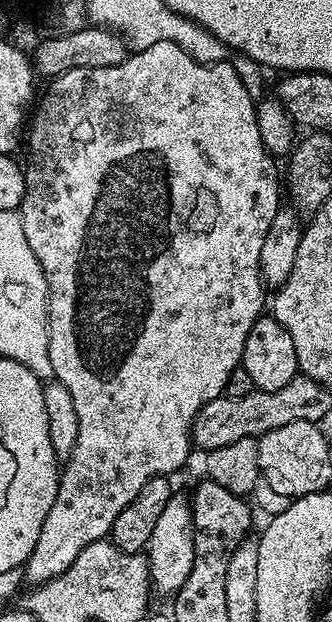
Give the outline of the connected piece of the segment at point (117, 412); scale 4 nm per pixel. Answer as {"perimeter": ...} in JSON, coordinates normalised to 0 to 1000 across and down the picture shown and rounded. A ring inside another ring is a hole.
{"perimeter":[[[479,68],[476,72],[452,74],[449,79],[401,82],[355,106],[199,113],[184,122],[154,124],[142,130],[145,143],[136,145],[133,156],[120,161],[120,169],[114,169],[114,161],[102,178],[93,182],[90,198],[78,206],[78,232],[84,225],[84,264],[78,257],[78,268],[72,270],[78,312],[66,318],[54,339],[66,350],[66,370],[78,376],[78,389],[90,395],[90,402],[102,402],[102,415],[114,415],[114,421],[127,428],[133,445],[139,447],[139,460],[145,461],[151,588],[157,590],[160,606],[187,621],[199,621],[199,627],[211,627],[211,640],[223,640],[223,661],[235,666],[235,711],[181,759],[181,778],[169,783],[169,799],[151,814],[151,826],[139,826],[139,839],[127,839],[127,859],[114,859],[114,871],[102,878],[90,897],[66,908],[66,921],[72,920],[75,929],[87,932],[81,936],[87,941],[136,939],[163,929],[175,929],[175,923],[196,920],[223,904],[223,897],[235,897],[235,891],[247,891],[247,884],[259,884],[259,878],[316,867],[334,857],[343,846],[343,833],[355,833],[355,826],[367,826],[367,820],[380,820],[380,814],[392,814],[392,807],[404,804],[416,794],[416,788],[428,788],[428,781],[446,772],[464,770],[467,765],[521,762],[518,759],[536,757],[563,743],[566,725],[581,725],[584,720],[572,699],[578,675],[596,666],[596,659],[608,659],[608,653],[620,653],[620,646],[657,640],[684,625],[693,601],[708,592],[726,590],[735,577],[741,537],[753,531],[753,524],[765,524],[765,518],[783,513],[789,503],[798,500],[801,476],[795,482],[795,469],[801,471],[801,458],[783,442],[789,389],[801,383],[801,370],[813,370],[813,357],[825,357],[825,344],[849,333],[849,296],[846,291],[843,296],[831,291],[831,270],[819,265],[828,264],[825,252],[801,241],[801,235],[789,235],[789,222],[777,215],[765,159],[744,150],[744,141],[723,124],[714,105],[693,101],[611,103],[578,93],[560,80],[548,80],[524,68]]]}

